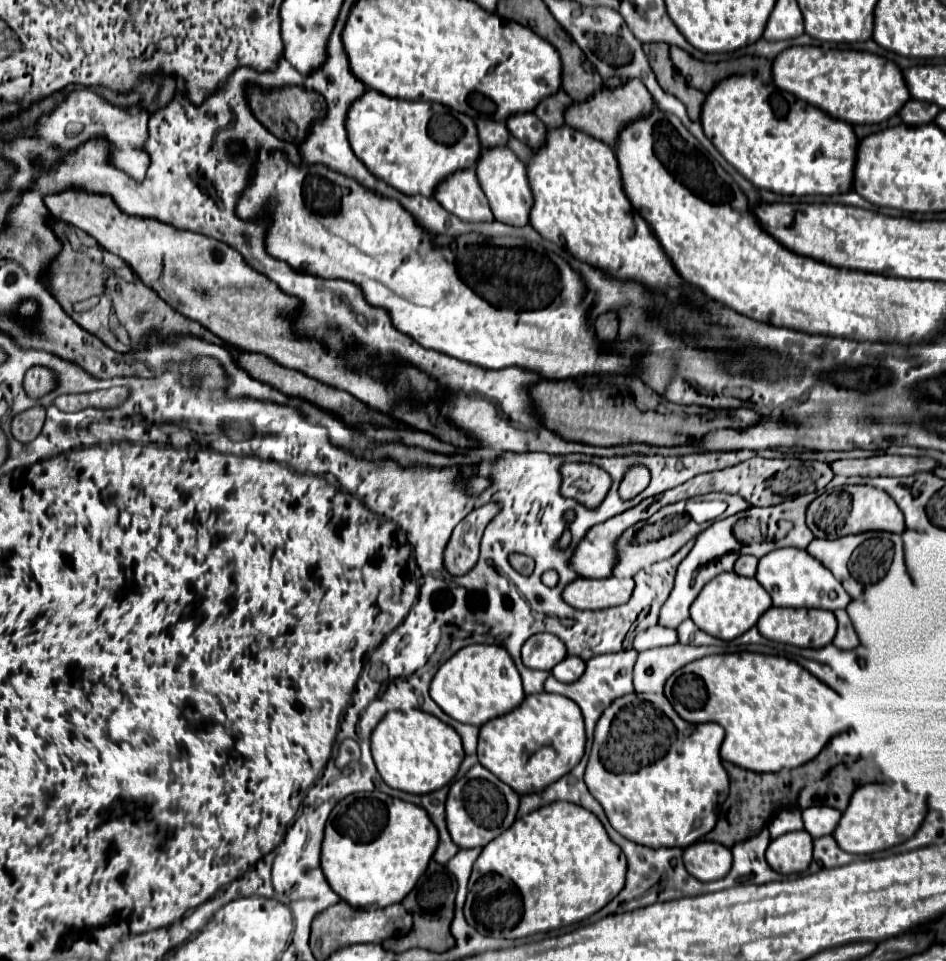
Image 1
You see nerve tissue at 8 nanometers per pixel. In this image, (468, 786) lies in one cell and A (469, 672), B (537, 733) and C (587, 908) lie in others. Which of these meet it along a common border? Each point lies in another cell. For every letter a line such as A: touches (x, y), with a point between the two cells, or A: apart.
A: apart
B: touches (499, 779)
C: touches (499, 834)

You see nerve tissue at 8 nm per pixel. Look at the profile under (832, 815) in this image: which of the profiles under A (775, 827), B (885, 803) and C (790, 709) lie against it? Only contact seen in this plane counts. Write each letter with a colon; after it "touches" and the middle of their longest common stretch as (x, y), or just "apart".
A: touches (802, 819)
B: touches (837, 823)
C: apart

